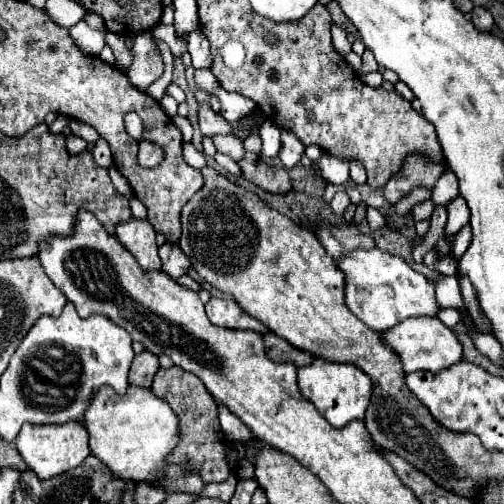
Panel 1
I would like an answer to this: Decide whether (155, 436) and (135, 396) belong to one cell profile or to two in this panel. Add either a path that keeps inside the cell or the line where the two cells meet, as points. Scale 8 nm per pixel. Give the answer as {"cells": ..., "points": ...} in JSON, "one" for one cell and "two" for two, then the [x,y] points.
{"cells":"one","points":[[138,418]]}

